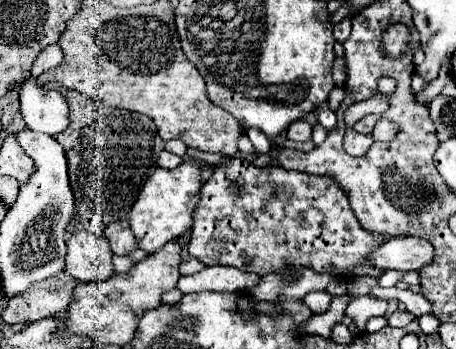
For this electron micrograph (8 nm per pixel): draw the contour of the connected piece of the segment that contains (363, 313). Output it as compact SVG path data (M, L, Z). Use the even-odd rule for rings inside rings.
M358 296L350 298L346 306L346 314L354 318L356 328L362 332L364 324L370 316L384 316L388 310L388 300L374 298L374 296Z

